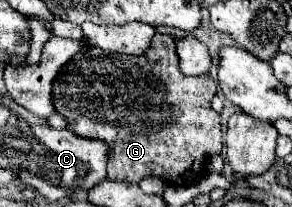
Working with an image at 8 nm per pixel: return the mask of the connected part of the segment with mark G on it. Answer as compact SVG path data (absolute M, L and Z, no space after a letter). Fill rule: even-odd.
M155 34L153 40L151 40L151 46L147 48L145 54L141 56L129 56L129 54L107 54L107 52L77 52L71 62L67 66L63 66L61 74L53 80L53 106L59 114L65 116L67 120L67 130L83 136L83 138L99 138L99 140L105 140L111 148L113 148L113 158L111 162L107 164L107 176L109 178L115 178L115 180L121 180L121 182L141 182L143 178L147 176L157 176L157 178L163 178L165 182L169 184L193 184L197 180L197 176L205 170L205 164L207 164L207 158L211 154L219 154L221 148L223 148L223 140L221 140L221 116L217 112L211 110L211 98L215 96L217 92L217 84L215 80L209 76L209 74L203 74L203 76L185 76L181 74L179 70L179 60L177 60L177 52L175 52L175 40L167 34ZM93 58L111 58L113 64L115 64L115 74L97 74L95 70L85 70L81 68L79 64L85 62L89 64Z

